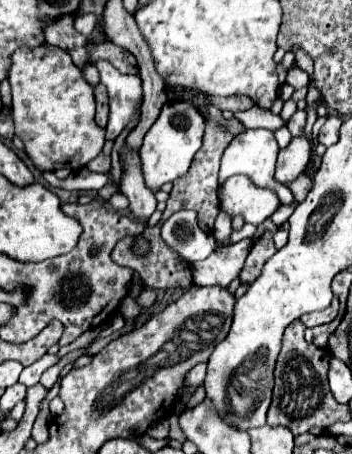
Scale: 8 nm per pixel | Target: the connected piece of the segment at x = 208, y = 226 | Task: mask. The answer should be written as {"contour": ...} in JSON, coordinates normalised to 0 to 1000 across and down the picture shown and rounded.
{"contour":[[[565,205],[565,214],[588,227],[588,244],[594,244],[594,262],[588,262],[588,280],[582,280],[582,297],[577,297],[577,324],[560,333],[537,377],[491,399],[491,421],[486,434],[474,443],[474,460],[463,465],[463,487],[480,482],[480,474],[491,474],[509,460],[554,460],[560,465],[560,482],[565,482],[565,500],[577,500],[577,509],[605,509],[605,487],[622,469],[622,434],[616,434],[616,381],[622,381],[622,355],[628,341],[639,333],[639,324],[656,315],[656,306],[673,293],[690,293],[696,280],[673,267],[656,262],[645,267],[645,280],[628,280],[622,271],[639,271],[639,262],[628,258],[628,244],[594,227],[588,209]]]}

